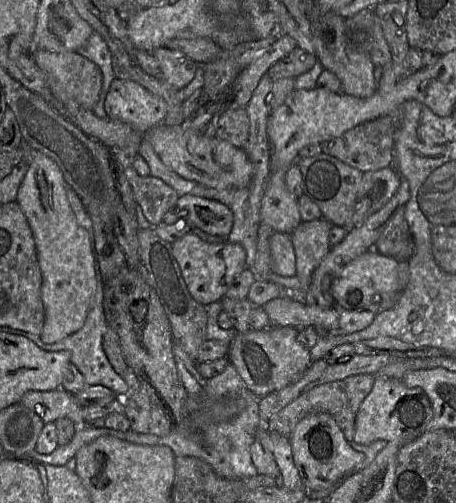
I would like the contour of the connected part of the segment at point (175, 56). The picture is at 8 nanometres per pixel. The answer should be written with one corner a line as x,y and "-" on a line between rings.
160,47
152,52
161,69
161,79
182,89
194,78
198,63
180,51

